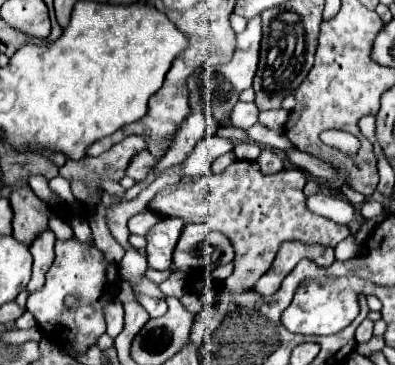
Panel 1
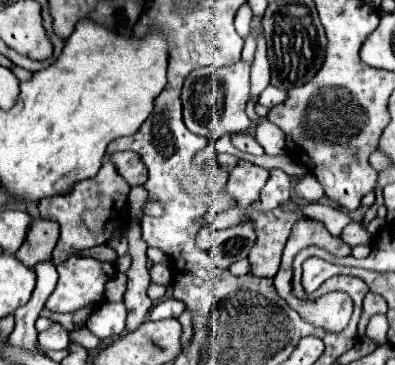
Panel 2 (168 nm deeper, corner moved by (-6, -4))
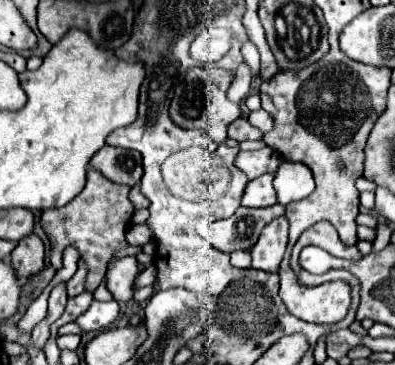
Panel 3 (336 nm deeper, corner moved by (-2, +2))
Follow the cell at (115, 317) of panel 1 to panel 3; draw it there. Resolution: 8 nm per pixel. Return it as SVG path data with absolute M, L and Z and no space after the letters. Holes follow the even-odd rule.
M92 300L90 308L76 318L76 324L84 332L88 332L88 330L102 330L102 328L110 326L116 320L118 312L120 312L120 308L118 308L116 300L110 300L110 302Z

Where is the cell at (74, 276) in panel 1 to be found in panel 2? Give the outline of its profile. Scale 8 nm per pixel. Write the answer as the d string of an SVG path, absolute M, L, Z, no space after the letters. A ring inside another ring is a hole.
M70 256L58 264L58 274L58 286L46 302L48 310L66 314L104 302L104 290L110 278L100 260L90 256Z

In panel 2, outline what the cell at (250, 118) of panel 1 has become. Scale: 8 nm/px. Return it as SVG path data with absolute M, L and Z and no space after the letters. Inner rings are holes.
M260 36L254 66L252 66L252 100L254 102L258 102L258 96L266 86L268 86L268 58L266 58L266 42Z

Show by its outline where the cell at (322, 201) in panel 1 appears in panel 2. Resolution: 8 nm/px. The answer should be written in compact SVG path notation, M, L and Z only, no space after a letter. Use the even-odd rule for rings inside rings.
M304 176L304 178L300 178L298 180L298 184L296 184L296 194L302 198L302 200L306 200L306 202L320 202L322 198L324 198L324 190L322 190L322 186L318 184L318 180L314 178L314 176Z

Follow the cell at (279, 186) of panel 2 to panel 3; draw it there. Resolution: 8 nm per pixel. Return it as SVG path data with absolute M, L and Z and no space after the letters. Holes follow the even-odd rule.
M264 174L250 180L242 196L242 206L252 206L252 208L272 206L276 202L278 202L276 192L272 192L272 174Z

